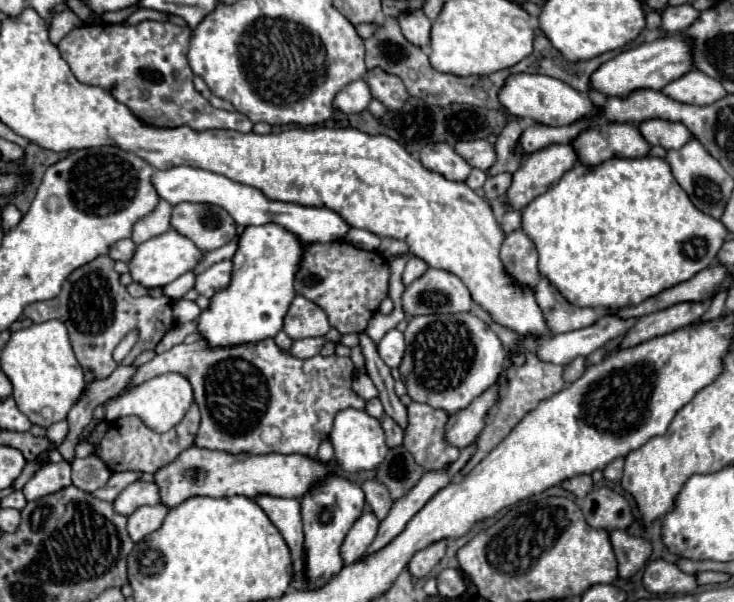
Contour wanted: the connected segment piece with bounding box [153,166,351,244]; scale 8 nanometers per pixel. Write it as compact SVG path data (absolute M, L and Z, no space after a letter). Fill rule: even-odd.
M177 166L171 170L157 170L153 174L153 184L157 188L157 194L175 204L181 202L201 202L201 204L217 204L221 208L225 208L237 224L241 226L249 226L249 224L267 224L267 222L277 222L283 228L295 232L301 242L311 244L311 242L339 242L347 236L347 232L351 230L351 226L333 210L327 208L311 208L311 206L295 206L295 204L287 204L287 202L273 202L267 200L263 196L261 190L253 188L253 186L245 186L245 184L237 184L231 182L229 178L209 172L209 170L201 170L201 168L191 168L191 166Z

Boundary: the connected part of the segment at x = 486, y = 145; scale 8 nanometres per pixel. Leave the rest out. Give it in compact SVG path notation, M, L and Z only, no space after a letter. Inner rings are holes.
M489 140L457 142L455 150L459 150L459 154L463 154L463 158L467 158L467 162L471 162L471 166L479 170L489 170L497 160L495 148Z

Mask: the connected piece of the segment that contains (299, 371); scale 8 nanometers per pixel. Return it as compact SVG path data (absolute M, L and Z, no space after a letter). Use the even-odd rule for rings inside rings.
M273 338L253 342L253 344L237 344L237 346L221 346L213 348L207 344L207 340L199 340L193 344L177 344L171 350L157 354L151 362L139 366L133 386L141 384L143 380L149 380L153 376L159 376L161 370L165 372L179 372L183 374L195 394L195 402L201 410L201 426L195 438L195 446L207 448L207 450L225 450L229 454L305 454L315 456L319 444L329 436L333 418L339 410L345 408L365 408L365 400L353 394L351 380L353 380L353 362L351 358L341 356L313 356L313 358L295 358L287 352L283 352ZM265 428L277 428L281 432L281 438L273 444L263 440Z

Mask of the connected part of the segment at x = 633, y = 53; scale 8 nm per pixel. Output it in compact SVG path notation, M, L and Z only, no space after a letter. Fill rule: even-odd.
M675 34L675 36L659 38L655 42L645 42L637 48L631 48L631 50L617 54L615 58L601 64L591 74L589 82L591 82L591 90L601 92L603 96L627 98L631 92L641 90L641 88L661 90L663 86L667 86L667 82L673 82L675 78L683 76L691 68L693 68L691 66L691 44L681 34Z

